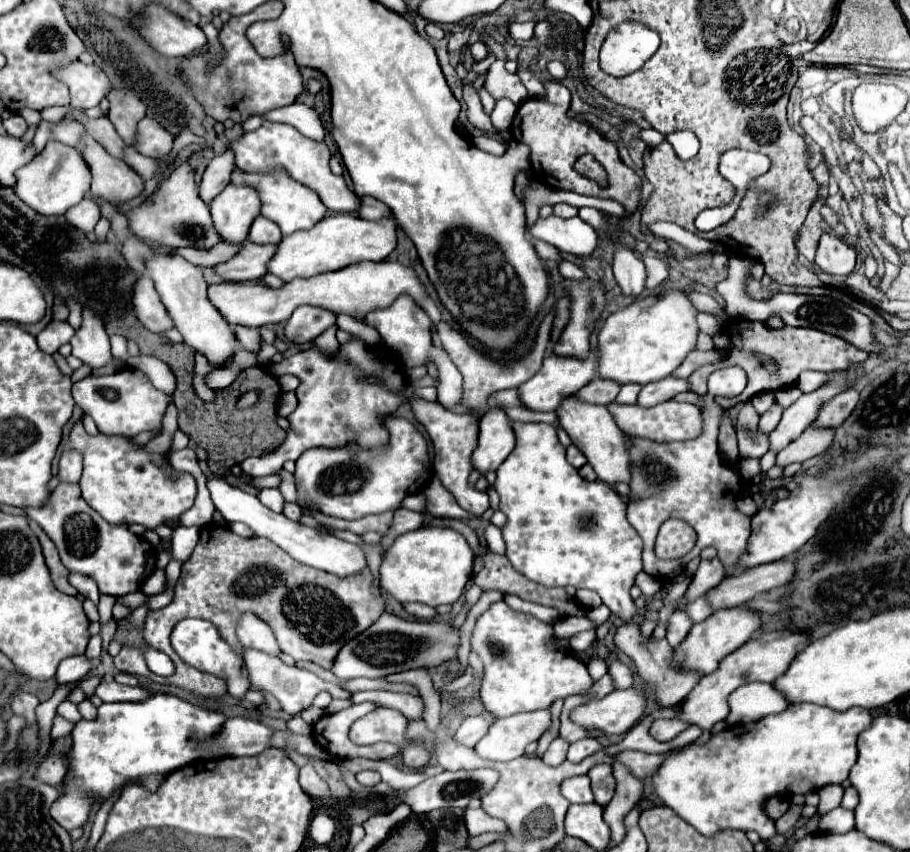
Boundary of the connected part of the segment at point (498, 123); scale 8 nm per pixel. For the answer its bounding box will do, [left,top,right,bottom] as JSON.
[490,100,516,132]

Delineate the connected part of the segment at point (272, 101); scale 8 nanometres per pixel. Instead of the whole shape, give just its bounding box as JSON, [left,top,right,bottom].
[180,2,302,124]

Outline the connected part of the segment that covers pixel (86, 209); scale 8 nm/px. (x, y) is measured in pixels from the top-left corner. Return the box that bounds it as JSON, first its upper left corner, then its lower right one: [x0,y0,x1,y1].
[66,198,100,232]

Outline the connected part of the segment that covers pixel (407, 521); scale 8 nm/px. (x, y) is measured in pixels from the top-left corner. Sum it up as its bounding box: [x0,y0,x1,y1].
[382,508,424,550]

